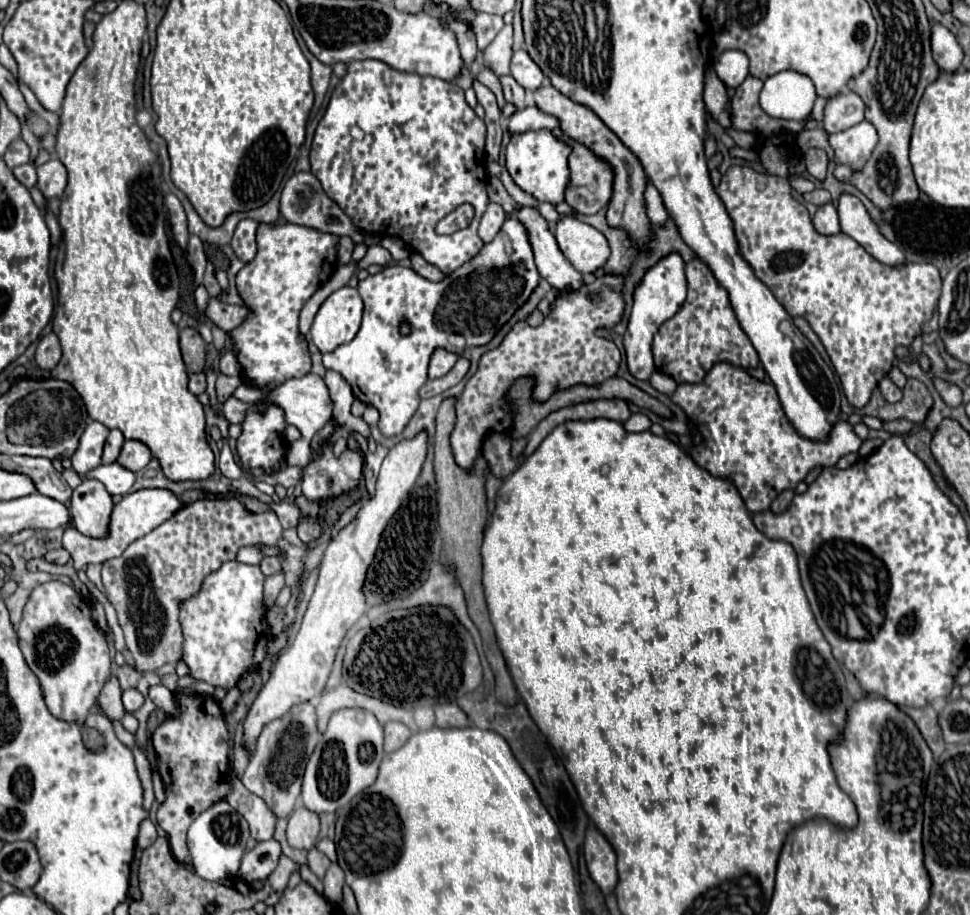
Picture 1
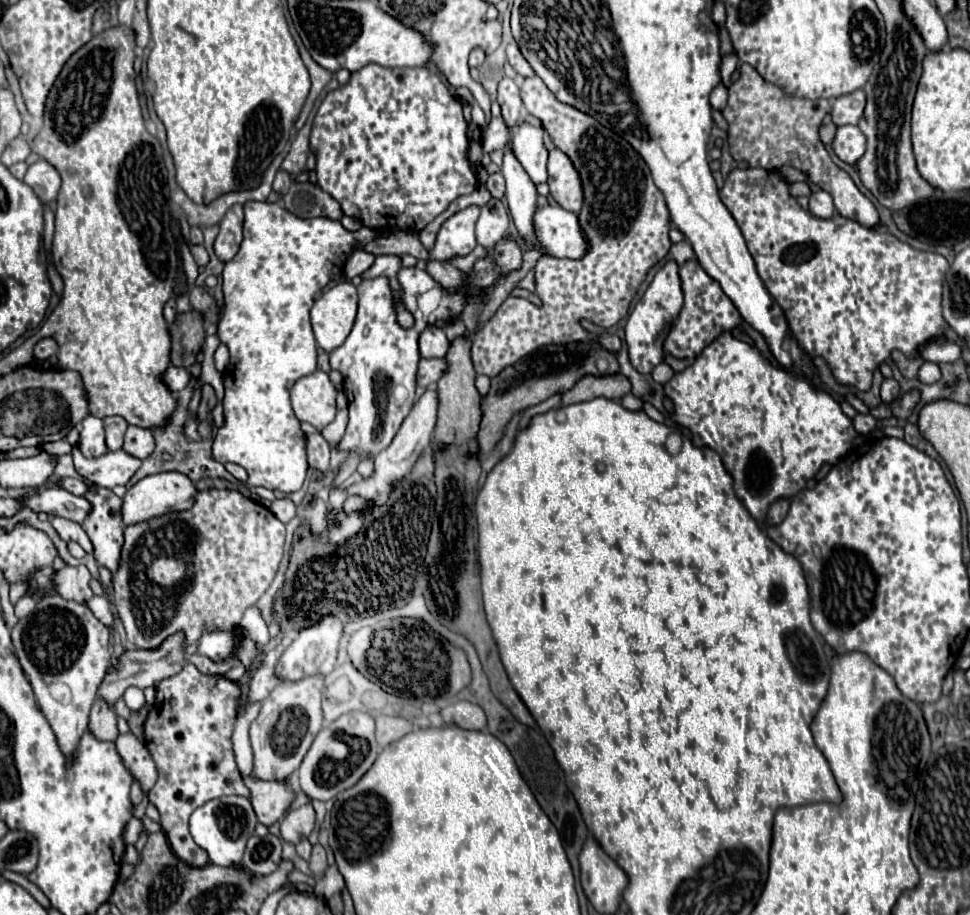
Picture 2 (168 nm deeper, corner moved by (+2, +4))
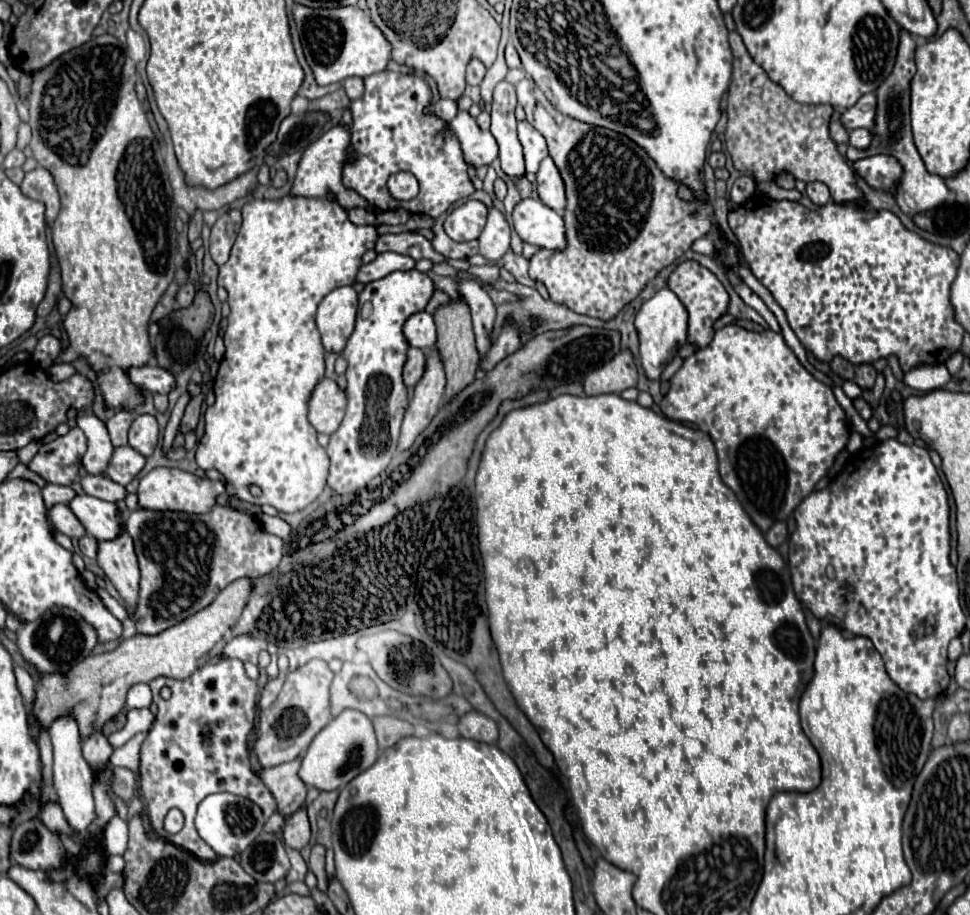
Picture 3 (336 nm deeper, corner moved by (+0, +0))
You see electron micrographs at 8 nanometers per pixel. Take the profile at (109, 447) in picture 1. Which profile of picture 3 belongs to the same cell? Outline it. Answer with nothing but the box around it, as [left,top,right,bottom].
[106,410,134,446]

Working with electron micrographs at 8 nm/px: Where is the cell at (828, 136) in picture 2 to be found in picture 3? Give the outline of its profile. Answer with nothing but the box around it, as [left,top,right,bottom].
[830,112,848,144]

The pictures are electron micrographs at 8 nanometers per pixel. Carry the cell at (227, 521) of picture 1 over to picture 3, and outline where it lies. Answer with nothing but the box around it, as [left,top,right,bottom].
[126,504,284,636]

